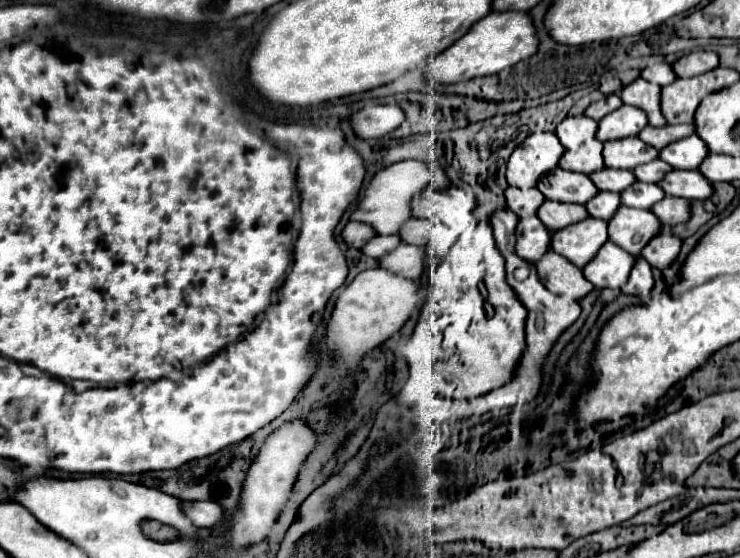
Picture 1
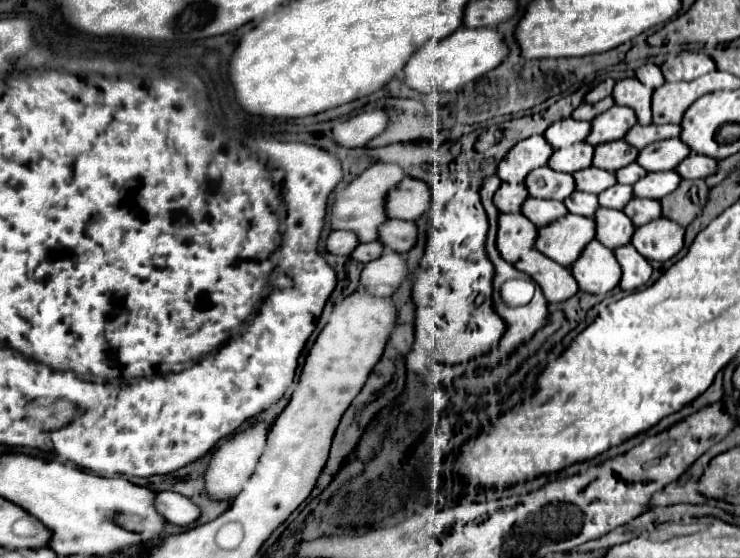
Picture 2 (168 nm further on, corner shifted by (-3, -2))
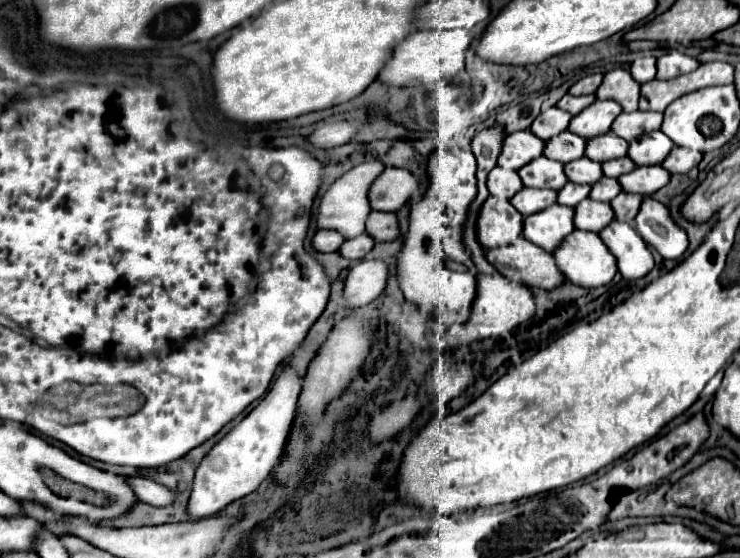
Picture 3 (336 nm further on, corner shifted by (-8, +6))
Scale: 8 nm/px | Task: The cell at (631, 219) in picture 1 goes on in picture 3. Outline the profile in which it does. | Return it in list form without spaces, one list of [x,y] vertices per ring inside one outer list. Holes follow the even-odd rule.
[[[585,199],[585,201],[581,201],[581,205],[575,207],[575,217],[573,217],[575,229],[599,233],[611,221],[613,221],[613,209],[609,203]]]

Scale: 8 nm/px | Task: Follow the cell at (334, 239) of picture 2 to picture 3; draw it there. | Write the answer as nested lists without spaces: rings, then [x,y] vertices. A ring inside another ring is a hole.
[[[317,231],[311,239],[311,245],[319,253],[333,253],[341,247],[343,241],[345,241],[343,235],[337,231]]]

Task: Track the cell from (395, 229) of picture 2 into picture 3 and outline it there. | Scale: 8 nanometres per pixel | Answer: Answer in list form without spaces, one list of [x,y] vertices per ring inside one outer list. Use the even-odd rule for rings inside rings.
[[[371,211],[365,221],[365,231],[375,241],[393,241],[399,235],[399,223],[393,213]]]

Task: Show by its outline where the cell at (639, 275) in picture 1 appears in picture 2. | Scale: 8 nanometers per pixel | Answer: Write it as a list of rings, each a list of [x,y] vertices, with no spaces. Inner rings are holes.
[[[632,245],[620,247],[614,253],[616,253],[616,259],[622,267],[620,289],[622,291],[634,291],[634,289],[644,287],[652,275],[650,263]]]

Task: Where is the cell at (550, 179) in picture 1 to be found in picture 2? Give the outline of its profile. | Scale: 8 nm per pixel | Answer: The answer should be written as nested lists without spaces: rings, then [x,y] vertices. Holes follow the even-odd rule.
[[[550,167],[534,169],[526,177],[526,187],[530,191],[530,197],[556,199],[556,201],[564,201],[576,191],[576,183],[574,183],[572,175],[558,173]]]

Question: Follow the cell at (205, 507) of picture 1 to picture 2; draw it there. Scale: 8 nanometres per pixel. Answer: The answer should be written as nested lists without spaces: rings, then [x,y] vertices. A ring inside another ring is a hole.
[[[170,491],[156,495],[156,509],[166,517],[168,523],[180,525],[180,527],[188,527],[200,517],[198,505],[194,505],[188,497],[180,493],[170,493]]]

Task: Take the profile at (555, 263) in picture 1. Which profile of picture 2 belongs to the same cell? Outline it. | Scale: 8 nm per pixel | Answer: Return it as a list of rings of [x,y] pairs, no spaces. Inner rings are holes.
[[[532,249],[528,255],[524,255],[516,269],[528,273],[544,291],[544,297],[550,303],[562,303],[578,293],[578,283],[572,277],[568,267],[556,265],[550,257],[544,257],[540,251]]]

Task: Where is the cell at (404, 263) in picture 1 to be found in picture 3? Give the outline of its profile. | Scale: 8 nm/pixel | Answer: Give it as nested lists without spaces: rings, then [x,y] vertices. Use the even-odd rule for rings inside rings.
[[[361,261],[355,265],[343,287],[343,307],[357,309],[377,299],[387,285],[387,265],[383,261]]]

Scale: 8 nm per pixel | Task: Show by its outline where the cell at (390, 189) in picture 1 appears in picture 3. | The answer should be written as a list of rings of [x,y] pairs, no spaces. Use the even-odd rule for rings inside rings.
[[[369,161],[369,163],[357,165],[357,167],[349,169],[345,175],[341,175],[321,199],[317,227],[319,229],[335,229],[345,239],[353,239],[353,237],[365,233],[365,217],[371,213],[371,207],[367,201],[367,189],[381,175],[383,169],[385,169],[385,165],[381,161]]]

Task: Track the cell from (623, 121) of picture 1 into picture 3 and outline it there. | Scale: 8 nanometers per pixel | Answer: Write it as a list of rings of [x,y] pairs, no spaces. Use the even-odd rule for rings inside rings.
[[[595,101],[589,109],[573,115],[569,121],[569,131],[577,133],[579,137],[591,139],[609,131],[613,119],[621,113],[621,107],[615,101]]]

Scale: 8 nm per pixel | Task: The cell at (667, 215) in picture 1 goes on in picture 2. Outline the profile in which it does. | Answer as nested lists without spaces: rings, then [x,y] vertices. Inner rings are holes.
[[[636,197],[626,205],[624,213],[634,221],[634,225],[640,227],[640,225],[646,225],[646,223],[662,217],[662,203]]]

